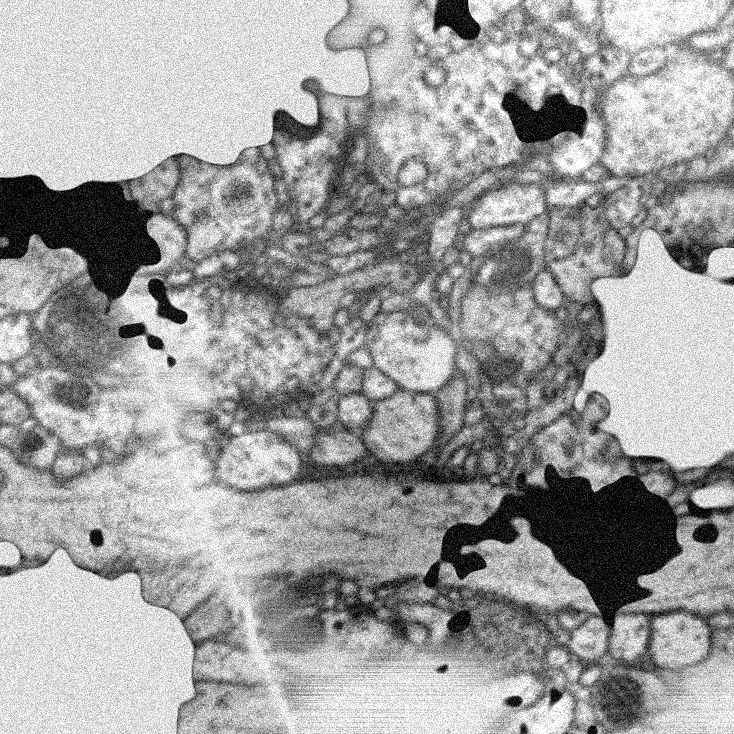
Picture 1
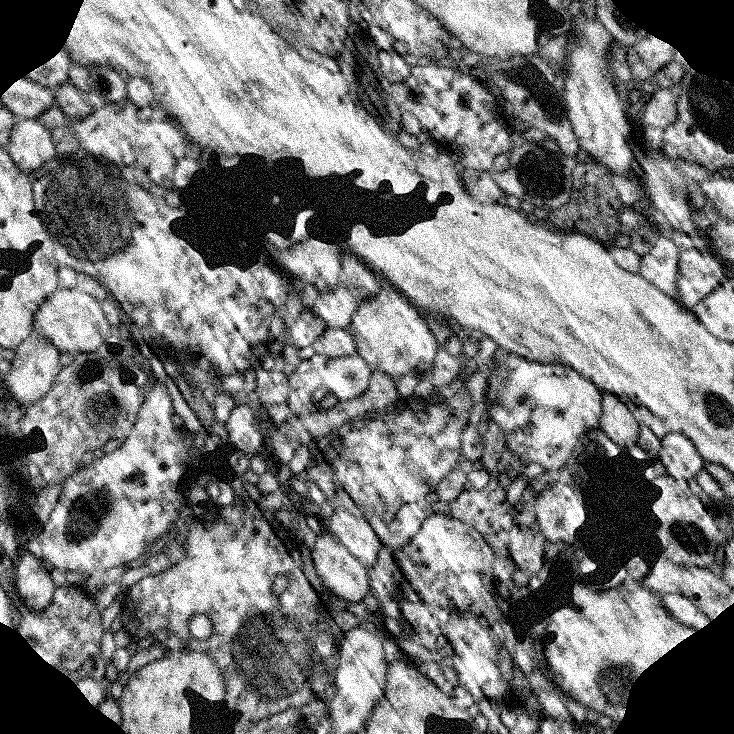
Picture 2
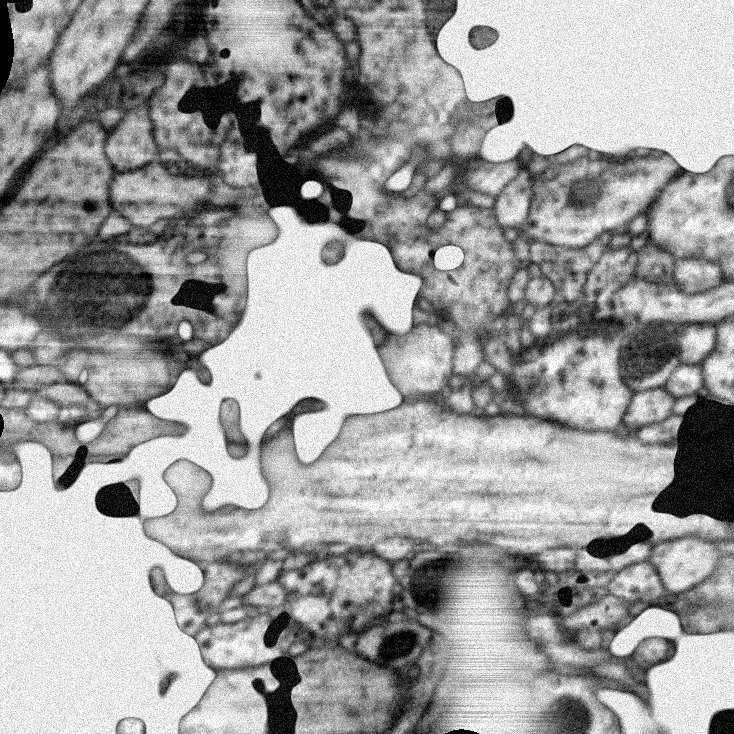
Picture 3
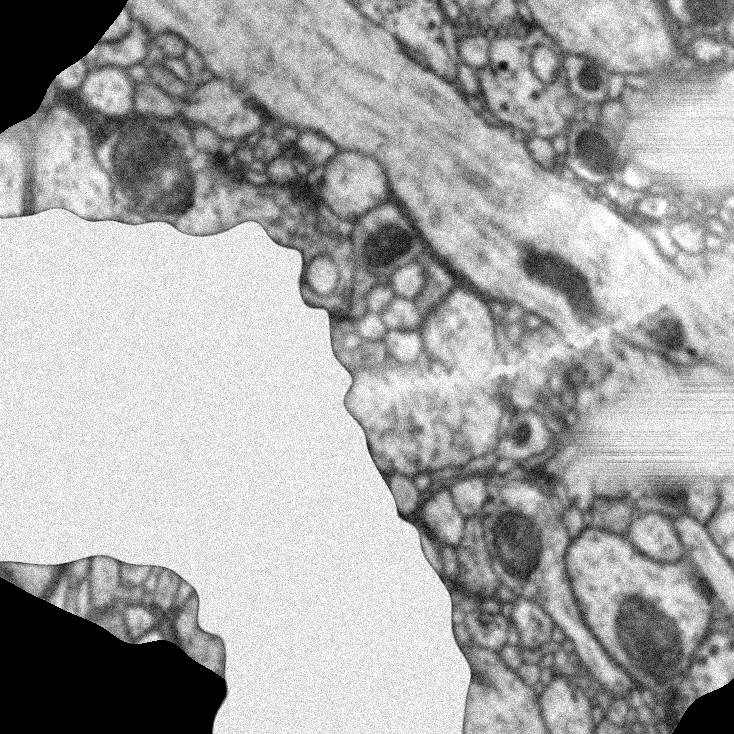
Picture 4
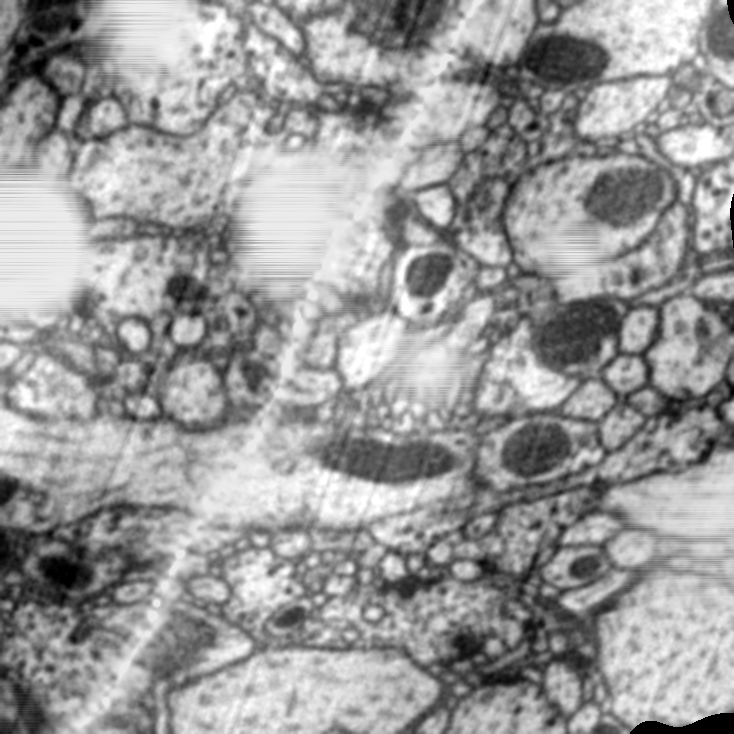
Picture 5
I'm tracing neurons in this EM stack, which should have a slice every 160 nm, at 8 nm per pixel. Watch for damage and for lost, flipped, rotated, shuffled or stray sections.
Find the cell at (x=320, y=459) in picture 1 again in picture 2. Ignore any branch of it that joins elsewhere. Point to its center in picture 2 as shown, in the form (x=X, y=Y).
(x=355, y=278)

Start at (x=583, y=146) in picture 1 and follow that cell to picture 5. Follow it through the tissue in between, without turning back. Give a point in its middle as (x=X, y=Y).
(x=487, y=20)

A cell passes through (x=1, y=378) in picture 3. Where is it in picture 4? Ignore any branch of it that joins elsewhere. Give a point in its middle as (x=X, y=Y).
(x=129, y=49)

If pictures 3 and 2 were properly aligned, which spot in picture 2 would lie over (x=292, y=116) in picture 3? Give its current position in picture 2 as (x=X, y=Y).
(x=169, y=472)

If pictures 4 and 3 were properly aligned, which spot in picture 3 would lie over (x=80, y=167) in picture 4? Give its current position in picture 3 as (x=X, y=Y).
(x=42, y=254)

